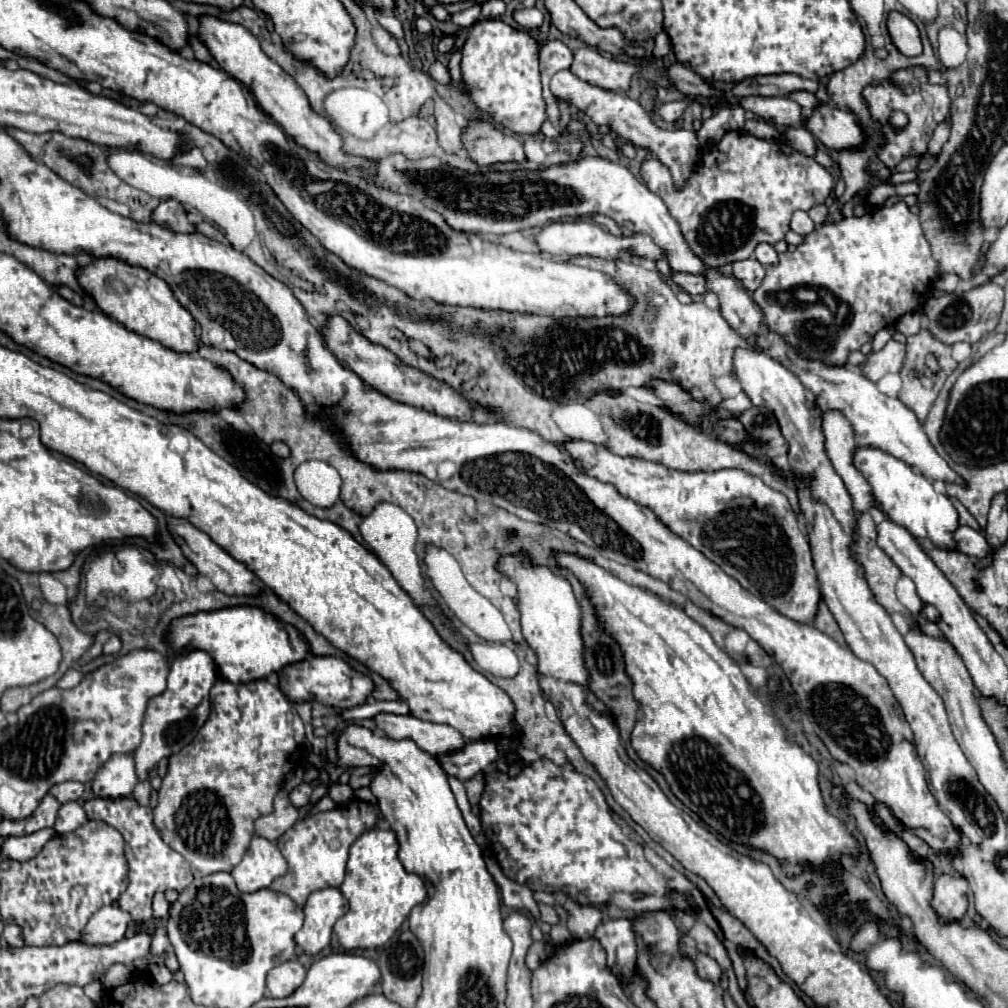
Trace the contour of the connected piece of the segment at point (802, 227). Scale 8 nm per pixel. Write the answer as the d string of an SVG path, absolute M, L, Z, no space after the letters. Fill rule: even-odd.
M796 210L796 212L792 214L790 226L792 226L792 230L794 230L796 234L800 234L800 236L810 234L810 232L814 230L814 222L812 222L812 218L808 216L808 212L804 212L804 210Z

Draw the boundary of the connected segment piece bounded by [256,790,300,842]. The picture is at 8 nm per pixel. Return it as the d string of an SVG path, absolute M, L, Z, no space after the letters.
M280 790L280 794L276 794L274 812L256 820L256 836L276 842L286 830L290 830L296 824L298 818L300 818L300 812L290 802L288 790Z

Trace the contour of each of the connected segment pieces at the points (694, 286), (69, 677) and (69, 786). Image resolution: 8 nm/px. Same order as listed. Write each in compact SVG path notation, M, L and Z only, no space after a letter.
M672 272L672 282L678 284L684 292L688 292L690 296L698 296L698 294L706 294L704 290L704 278L694 276L694 274L676 274Z
M70 668L70 670L58 680L56 686L58 686L58 688L72 688L72 686L76 686L80 680L82 680L82 672Z
M62 782L56 784L50 794L54 794L60 802L70 802L70 800L80 800L84 794L84 784L82 782Z

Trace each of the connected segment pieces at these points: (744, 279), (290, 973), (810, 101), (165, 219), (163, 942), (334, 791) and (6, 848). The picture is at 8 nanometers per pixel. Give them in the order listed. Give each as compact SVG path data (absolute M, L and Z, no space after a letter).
M746 258L746 260L738 260L738 262L732 262L732 274L736 280L740 280L740 284L754 292L762 280L764 280L764 266L756 260L756 258Z
M284 962L268 974L268 996L272 998L286 998L290 996L306 978L306 968L298 962Z
M792 92L790 98L792 98L794 102L798 102L806 112L810 112L810 110L818 104L818 98L816 98L814 94L810 94L810 92Z
M162 200L160 206L154 210L154 222L182 234L196 232L196 226L186 218L186 210L176 200Z
M160 926L160 928L156 930L154 940L152 940L152 950L160 950L160 952L164 952L168 946L170 946L170 942L168 942L168 938L166 938L164 926Z
M334 784L330 790L328 790L330 798L336 802L336 804L346 804L350 800L354 800L354 790L346 784Z
M38 830L34 834L26 836L8 836L2 844L2 856L16 860L16 862L28 862L38 856L38 852L44 848L44 844L54 836L54 830Z

